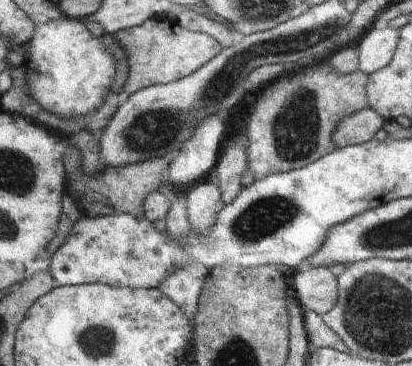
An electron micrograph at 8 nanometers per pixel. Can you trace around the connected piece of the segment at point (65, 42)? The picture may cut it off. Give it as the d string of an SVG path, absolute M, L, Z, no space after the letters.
M62 16L48 21L46 25L34 25L34 37L28 43L26 67L26 89L30 99L58 115L62 119L90 115L110 93L110 83L116 77L116 63L108 51L105 38L98 38L86 27L86 22Z

